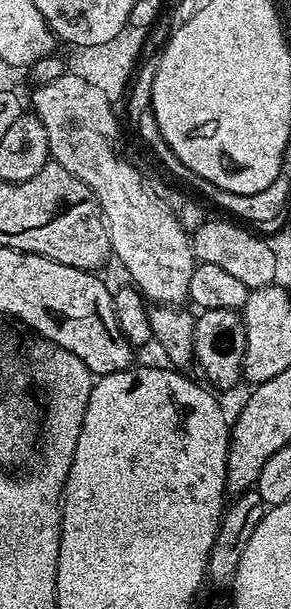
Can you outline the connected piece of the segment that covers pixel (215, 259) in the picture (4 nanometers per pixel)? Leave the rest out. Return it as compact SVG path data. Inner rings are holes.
M208 218L202 226L190 232L193 257L199 263L219 266L220 269L227 270L233 278L238 278L238 282L242 282L242 286L250 290L265 288L267 284L273 283L274 257L267 239L243 223L233 222L228 218L220 219L224 220Z

